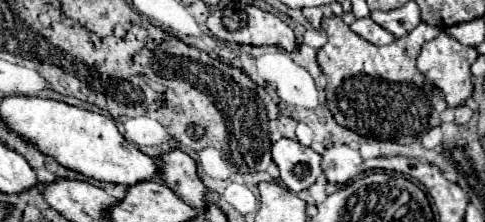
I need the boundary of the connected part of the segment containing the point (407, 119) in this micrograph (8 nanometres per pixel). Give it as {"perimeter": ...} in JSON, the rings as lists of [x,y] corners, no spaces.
{"perimeter":[[[327,16],[321,22],[327,32],[327,44],[319,50],[317,62],[327,76],[327,106],[337,124],[353,130],[359,136],[375,140],[391,140],[411,144],[423,132],[439,126],[441,112],[447,108],[439,88],[433,88],[417,70],[417,54],[421,44],[439,36],[439,28],[421,22],[409,36],[395,40],[389,46],[375,46],[355,34],[341,16]]]}

